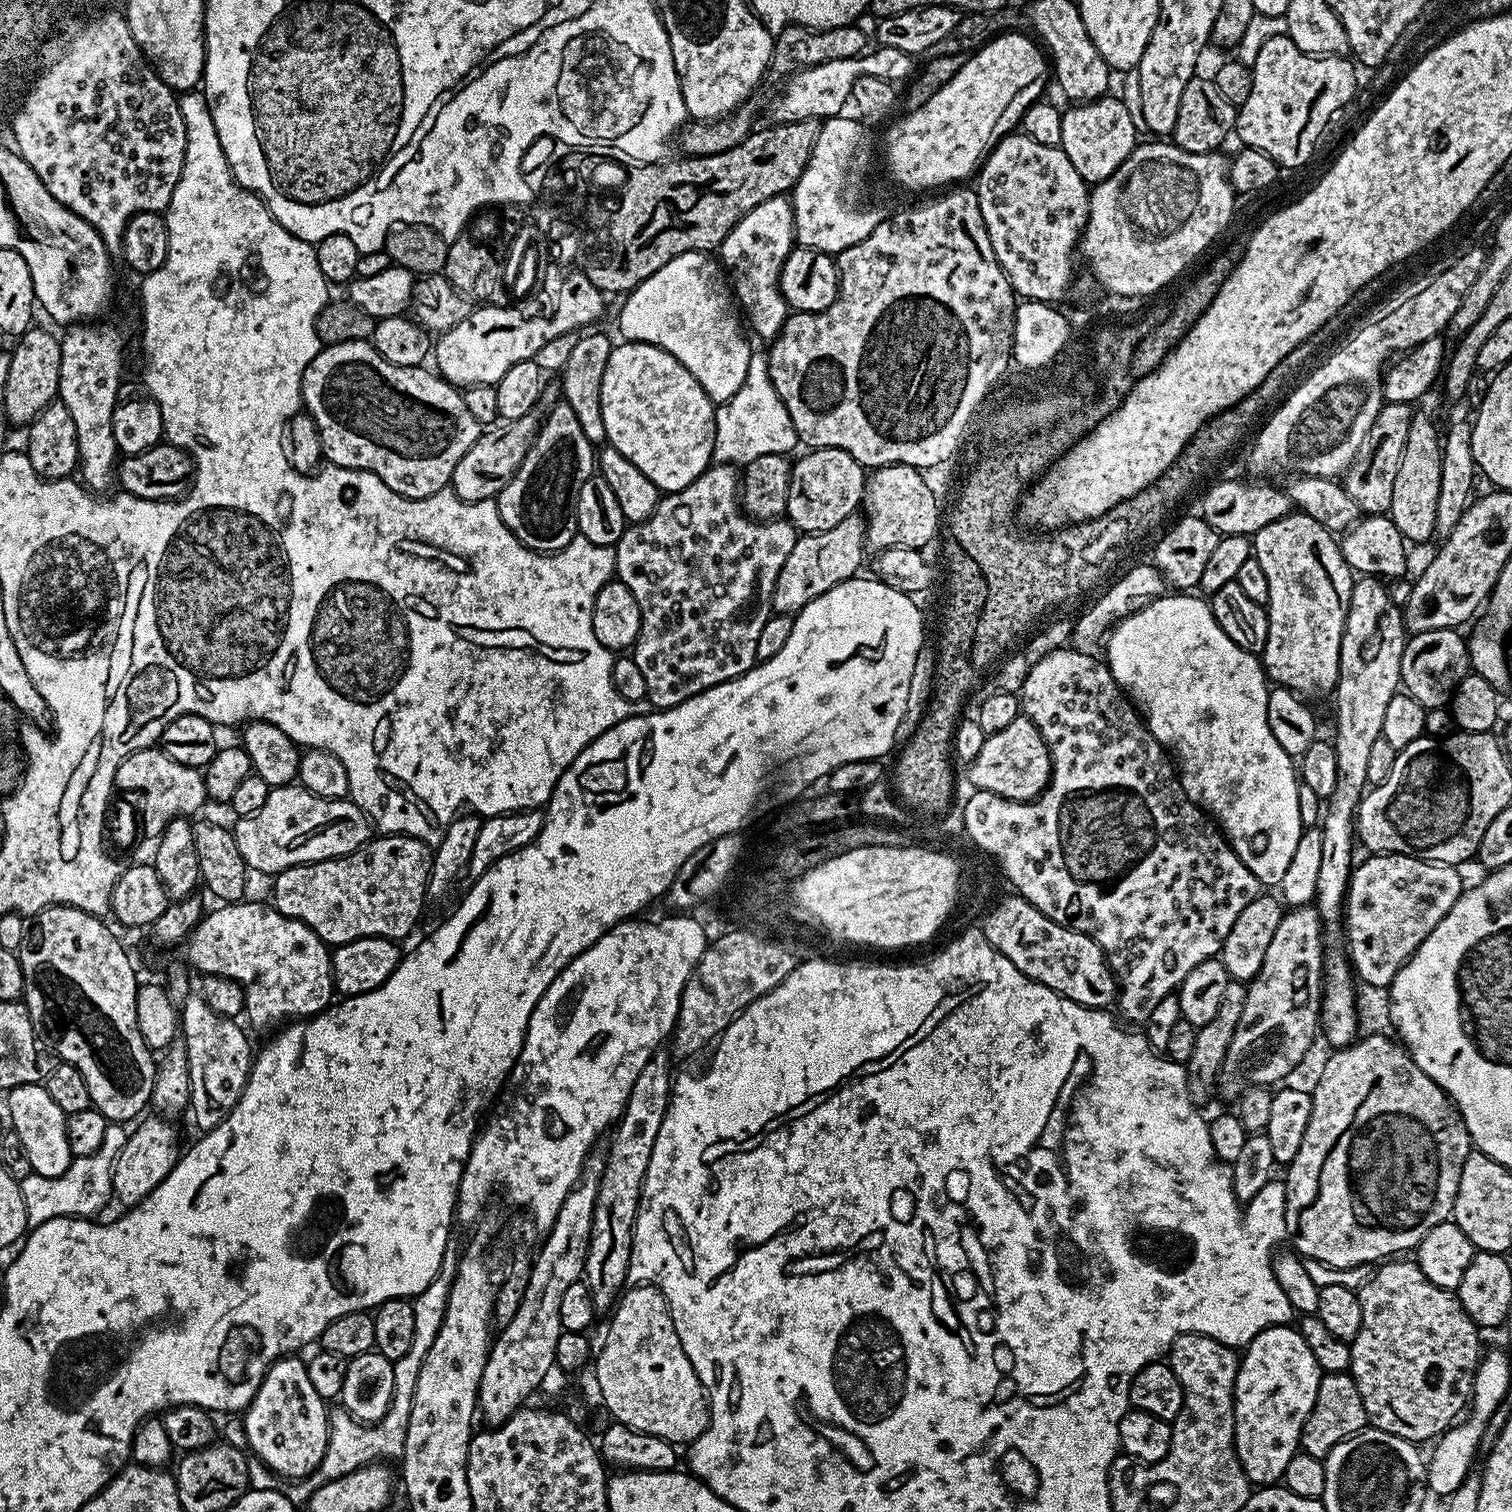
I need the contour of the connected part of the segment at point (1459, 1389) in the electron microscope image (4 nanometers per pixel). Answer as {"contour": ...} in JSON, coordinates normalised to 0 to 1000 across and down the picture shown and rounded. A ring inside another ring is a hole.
{"contour":[[[921,832],[913,835],[909,841],[902,850],[898,853],[899,863],[901,864],[901,877],[898,882],[893,888],[894,893],[894,901],[893,903],[893,909],[898,917],[898,922],[901,922],[901,930],[903,930],[905,942],[908,944],[914,946],[917,948],[922,948],[928,952],[940,954],[939,952],[946,953],[952,950],[962,942],[963,936],[969,933],[974,922],[974,915],[976,914],[976,905],[978,903],[980,897],[980,890],[978,886],[978,878],[974,873],[971,871],[970,866],[966,862],[965,859],[958,853],[948,851],[943,843],[940,843],[938,836],[931,832]]]}

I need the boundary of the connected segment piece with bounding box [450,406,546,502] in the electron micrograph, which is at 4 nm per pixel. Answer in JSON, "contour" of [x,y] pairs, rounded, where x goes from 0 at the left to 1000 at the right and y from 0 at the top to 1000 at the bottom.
{"contour":[[[357,269],[352,270],[351,274],[345,274],[345,276],[338,278],[333,282],[336,284],[329,282],[327,284],[318,285],[313,295],[311,295],[311,298],[308,298],[308,300],[306,300],[306,303],[300,308],[298,323],[304,331],[316,332],[330,328],[354,292],[354,288],[357,286],[357,282],[361,274],[360,271],[358,271]]]}

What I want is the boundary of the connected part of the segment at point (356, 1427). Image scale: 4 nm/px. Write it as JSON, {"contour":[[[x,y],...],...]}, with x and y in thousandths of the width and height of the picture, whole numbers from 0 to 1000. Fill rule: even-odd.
{"contour":[[[302,819],[297,819],[295,827],[292,829],[292,837],[290,837],[290,843],[272,860],[274,864],[274,888],[271,888],[271,893],[266,896],[266,898],[261,900],[261,922],[255,935],[249,942],[239,942],[235,939],[226,930],[222,930],[217,935],[217,956],[211,972],[201,976],[198,979],[192,979],[187,982],[188,991],[196,997],[203,995],[206,988],[214,983],[216,980],[222,979],[223,976],[228,976],[243,968],[249,967],[262,967],[267,964],[269,954],[269,943],[271,943],[271,930],[274,930],[274,917],[276,917],[276,909],[279,907],[279,901],[282,901],[282,896],[284,896],[284,890],[287,890],[287,885],[290,885],[290,880],[292,877],[292,872],[295,872],[295,861],[298,858],[298,851],[302,845],[304,837],[306,823]]]}

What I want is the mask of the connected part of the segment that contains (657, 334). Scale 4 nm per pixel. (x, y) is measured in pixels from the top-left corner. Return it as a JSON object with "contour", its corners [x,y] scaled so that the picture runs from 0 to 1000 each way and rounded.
{"contour":[[[454,167],[440,173],[438,179],[430,181],[430,184],[415,194],[413,198],[415,199],[410,204],[410,220],[413,226],[440,230],[443,235],[448,237],[448,239],[451,239],[451,242],[454,242],[454,245],[456,245],[456,247],[459,247],[464,258],[467,258],[472,266],[478,266],[485,263],[485,261],[488,261],[492,255],[499,230],[495,228],[492,223],[493,217],[479,179],[476,171],[471,171],[467,167]]]}

